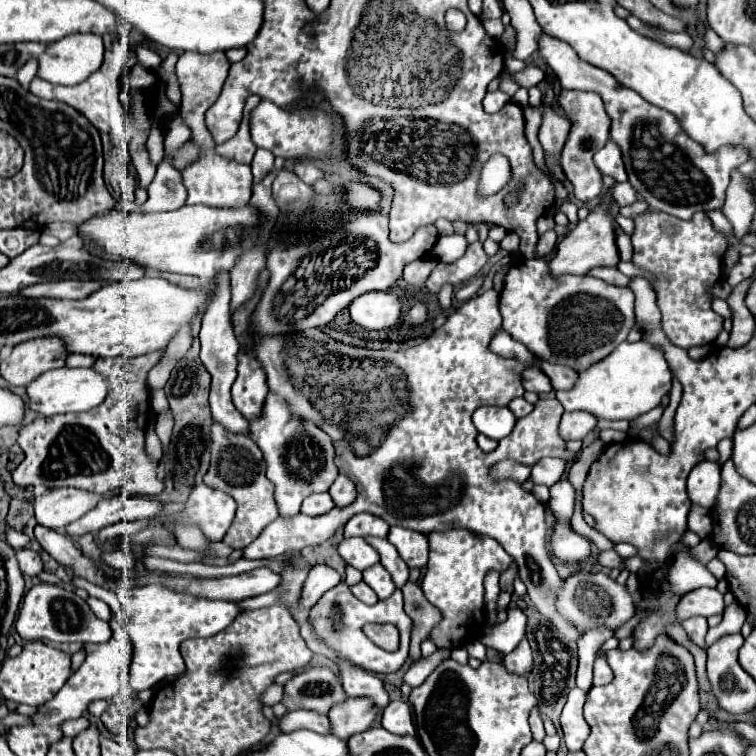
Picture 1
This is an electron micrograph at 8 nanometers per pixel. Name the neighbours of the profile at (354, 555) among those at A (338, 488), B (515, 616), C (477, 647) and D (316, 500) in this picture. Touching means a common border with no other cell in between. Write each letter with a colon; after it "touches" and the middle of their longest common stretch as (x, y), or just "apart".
A: apart
B: apart
C: apart
D: apart

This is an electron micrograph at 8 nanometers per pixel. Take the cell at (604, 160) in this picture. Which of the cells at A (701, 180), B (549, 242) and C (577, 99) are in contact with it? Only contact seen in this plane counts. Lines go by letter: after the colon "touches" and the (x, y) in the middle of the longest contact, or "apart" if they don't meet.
A: touches (621, 155)
B: apart
C: touches (593, 158)

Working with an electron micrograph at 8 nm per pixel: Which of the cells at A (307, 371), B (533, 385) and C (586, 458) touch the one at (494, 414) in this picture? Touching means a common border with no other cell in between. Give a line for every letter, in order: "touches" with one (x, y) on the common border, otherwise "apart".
A: touches (471, 418)
B: apart
C: apart

